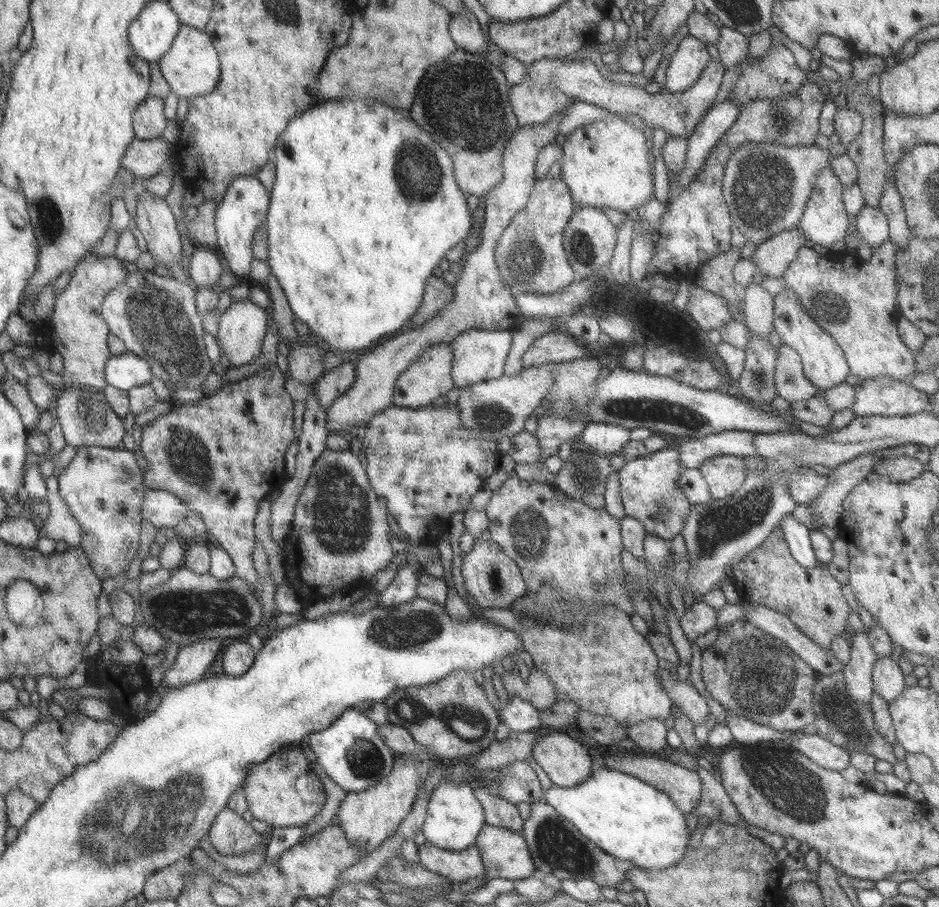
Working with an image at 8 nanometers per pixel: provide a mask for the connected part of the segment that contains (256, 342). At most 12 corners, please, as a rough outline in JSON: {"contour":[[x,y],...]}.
{"contour":[[252,300],[233,301],[216,336],[232,368],[263,348],[270,314]]}

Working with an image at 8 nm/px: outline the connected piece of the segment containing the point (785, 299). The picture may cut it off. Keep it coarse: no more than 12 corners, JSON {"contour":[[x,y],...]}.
{"contour":[[783,284],[773,328],[820,392],[850,374],[834,336]]}

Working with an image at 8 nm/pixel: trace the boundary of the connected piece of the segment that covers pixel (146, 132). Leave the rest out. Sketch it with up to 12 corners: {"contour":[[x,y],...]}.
{"contour":[[154,96],[134,115],[135,139],[162,137],[164,99]]}

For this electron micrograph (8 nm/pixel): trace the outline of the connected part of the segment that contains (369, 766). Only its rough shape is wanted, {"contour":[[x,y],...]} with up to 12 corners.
{"contour":[[347,708],[308,746],[346,792],[394,768],[379,726]]}

